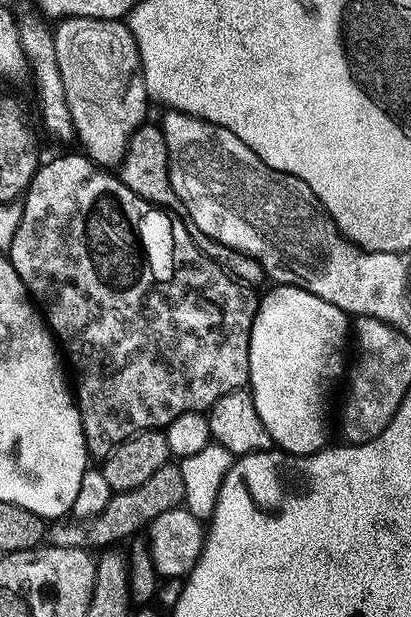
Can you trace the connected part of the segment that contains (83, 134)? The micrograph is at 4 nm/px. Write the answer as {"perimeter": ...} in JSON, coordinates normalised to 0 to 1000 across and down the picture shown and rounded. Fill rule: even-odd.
{"perimeter":[[[182,28],[153,31],[129,50],[134,92],[141,94],[144,120],[161,146],[163,177],[178,199],[185,230],[197,230],[195,243],[214,251],[238,271],[275,274],[294,263],[304,248],[304,233],[333,214],[333,207],[355,198],[367,156],[353,143],[353,126],[343,117],[343,94],[324,49],[311,36],[294,31],[224,31]]]}

